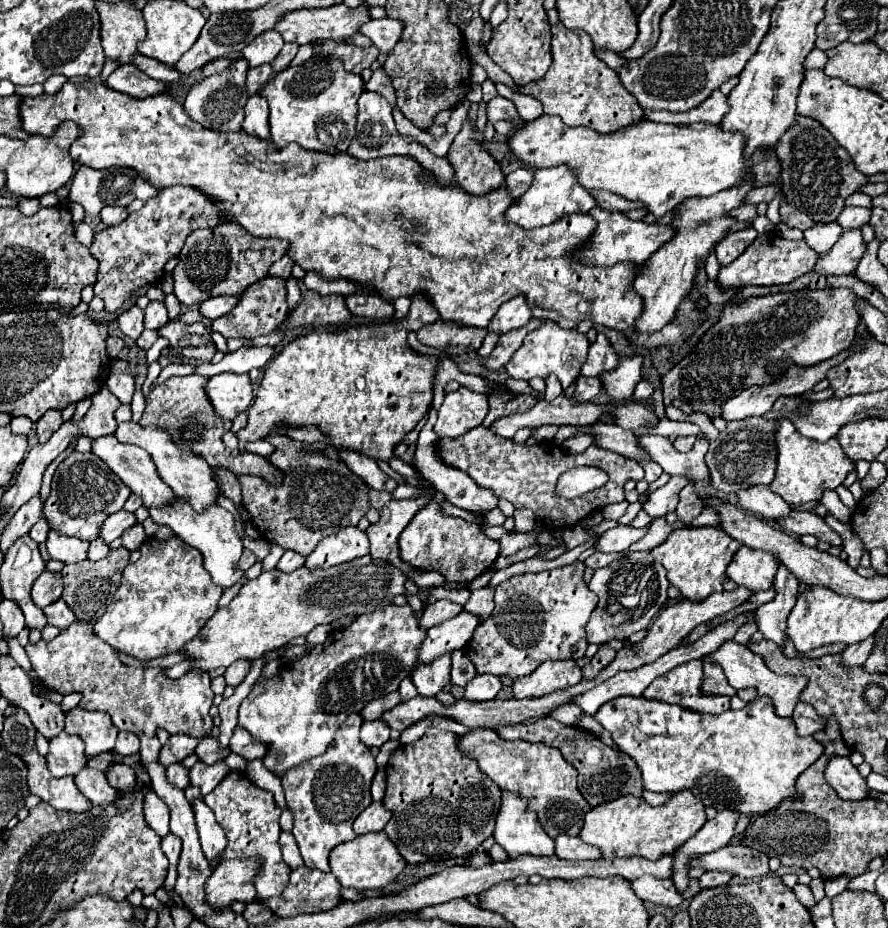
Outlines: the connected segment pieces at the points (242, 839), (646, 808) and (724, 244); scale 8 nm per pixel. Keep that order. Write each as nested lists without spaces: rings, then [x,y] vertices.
[[[232,771],[224,781],[204,797],[204,803],[214,811],[218,825],[226,831],[228,847],[222,853],[222,859],[244,859],[244,857],[262,857],[264,865],[254,877],[254,885],[260,899],[276,897],[284,891],[290,877],[290,867],[284,863],[278,837],[280,837],[280,807],[274,801],[270,791],[256,787],[244,773]]]
[[[690,789],[674,793],[666,803],[652,807],[642,797],[622,795],[614,801],[600,803],[586,813],[584,829],[580,839],[602,849],[602,859],[614,857],[644,857],[650,861],[660,859],[662,855],[674,853],[688,837],[702,829],[706,823],[704,805],[692,795]]]
[[[746,227],[742,231],[730,233],[726,235],[718,245],[716,245],[716,257],[720,265],[728,265],[730,261],[734,261],[754,239],[756,239],[756,229],[754,227]]]

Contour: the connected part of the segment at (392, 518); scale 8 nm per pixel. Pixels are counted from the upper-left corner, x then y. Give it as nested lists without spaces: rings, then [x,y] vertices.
[[[422,493],[402,501],[388,501],[380,511],[380,521],[370,525],[366,535],[370,539],[370,555],[374,559],[384,559],[402,571],[414,571],[414,567],[402,563],[398,555],[398,537],[410,519],[430,503],[430,493]]]

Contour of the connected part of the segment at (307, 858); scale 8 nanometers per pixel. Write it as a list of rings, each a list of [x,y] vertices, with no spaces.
[[[354,713],[340,725],[334,741],[328,745],[326,753],[288,769],[282,777],[282,787],[286,793],[286,803],[294,813],[294,837],[300,847],[304,865],[310,869],[330,871],[328,855],[330,851],[346,841],[352,841],[356,833],[352,831],[354,819],[372,803],[370,783],[376,773],[376,761],[370,749],[358,739],[362,717]]]

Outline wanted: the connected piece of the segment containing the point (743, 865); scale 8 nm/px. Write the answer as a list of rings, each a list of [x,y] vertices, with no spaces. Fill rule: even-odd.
[[[726,845],[720,851],[714,851],[710,855],[704,855],[704,857],[698,857],[696,861],[692,861],[692,867],[698,867],[698,865],[704,867],[706,871],[710,871],[710,869],[730,871],[744,879],[764,877],[770,873],[768,857],[746,845]]]

